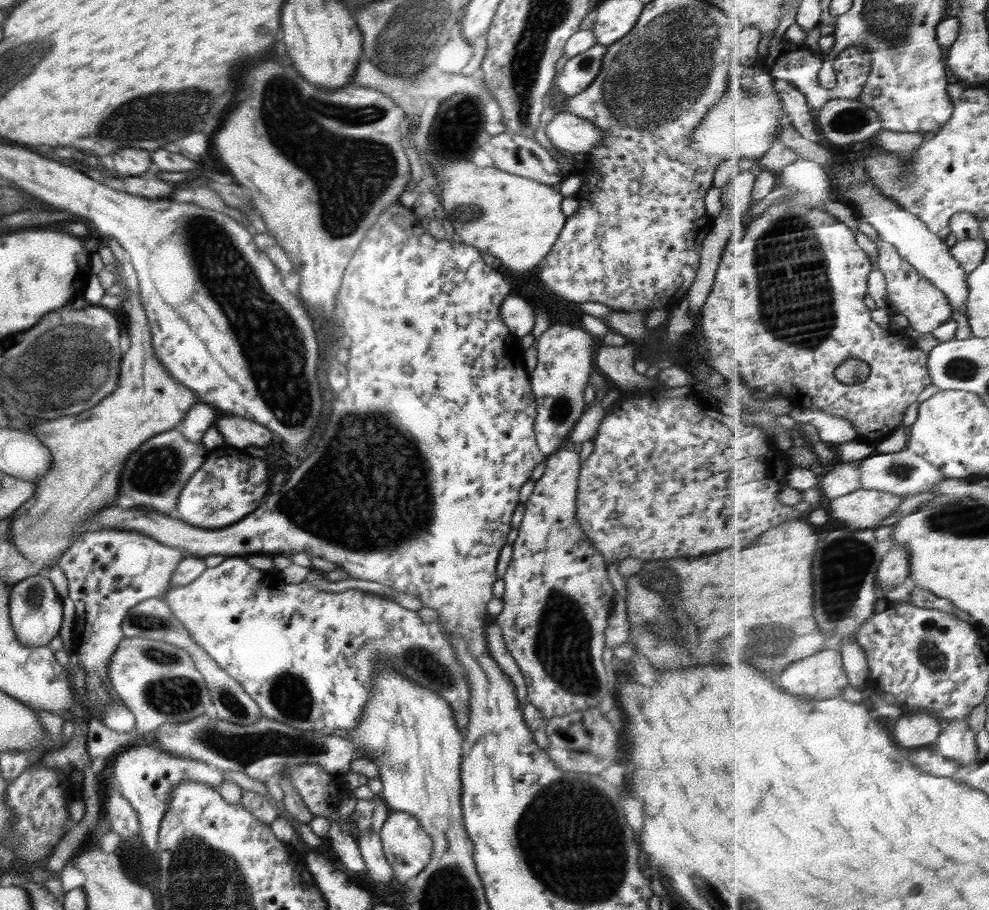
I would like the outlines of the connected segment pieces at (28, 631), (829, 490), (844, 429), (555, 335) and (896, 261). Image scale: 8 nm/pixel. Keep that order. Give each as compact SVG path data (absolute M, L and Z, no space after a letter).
M42 574L17 582L9 591L9 615L16 638L28 648L46 646L59 635L62 600L49 578Z
M842 463L822 480L822 493L828 499L839 499L864 489L861 463Z
M795 406L791 417L799 424L806 423L818 429L824 443L835 446L861 439L856 425L848 419L828 413L824 409L810 409Z
M556 323L538 338L538 364L529 374L532 393L537 402L534 432L540 452L548 456L562 446L586 411L584 391L589 384L590 372L595 368L596 344L592 334L584 328Z
M880 238L877 243L878 259L876 265L881 268L889 282L890 296L895 313L906 315L911 326L922 334L933 333L944 323L952 320L954 308L944 289L938 288L928 277L925 277L909 260L906 260L895 244Z

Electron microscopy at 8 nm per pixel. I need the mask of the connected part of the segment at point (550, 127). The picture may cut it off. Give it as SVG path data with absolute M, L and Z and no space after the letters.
M570 112L554 114L544 127L552 145L564 153L589 153L604 140L600 128Z

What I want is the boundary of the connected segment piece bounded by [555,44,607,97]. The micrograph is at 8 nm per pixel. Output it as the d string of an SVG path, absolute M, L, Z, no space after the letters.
M595 44L592 48L569 58L560 74L555 76L558 89L568 97L580 94L596 78L607 46Z

